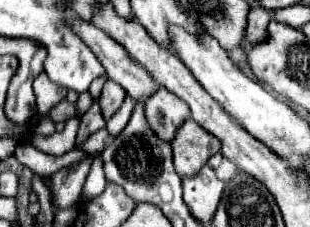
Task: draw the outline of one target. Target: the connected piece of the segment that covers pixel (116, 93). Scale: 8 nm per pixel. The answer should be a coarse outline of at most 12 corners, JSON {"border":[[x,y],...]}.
{"border":[[113,80],[101,92],[101,110],[109,120],[127,92]]}

